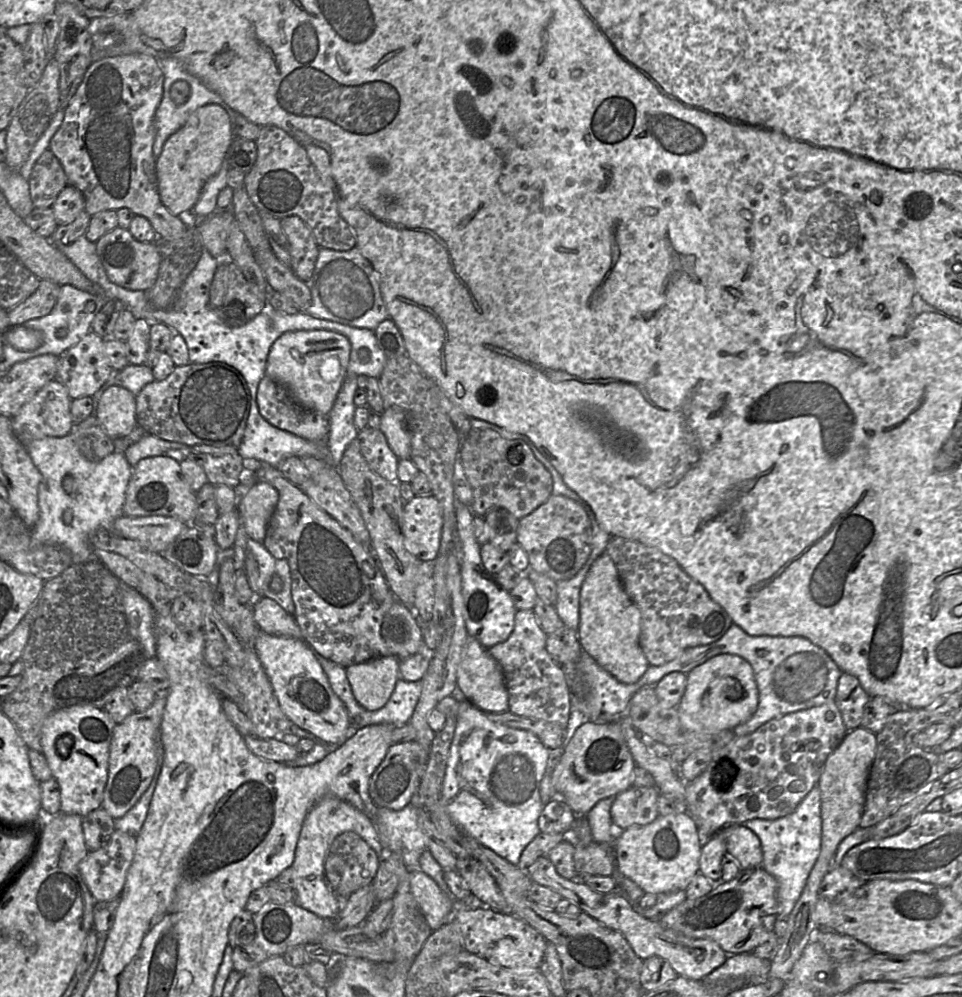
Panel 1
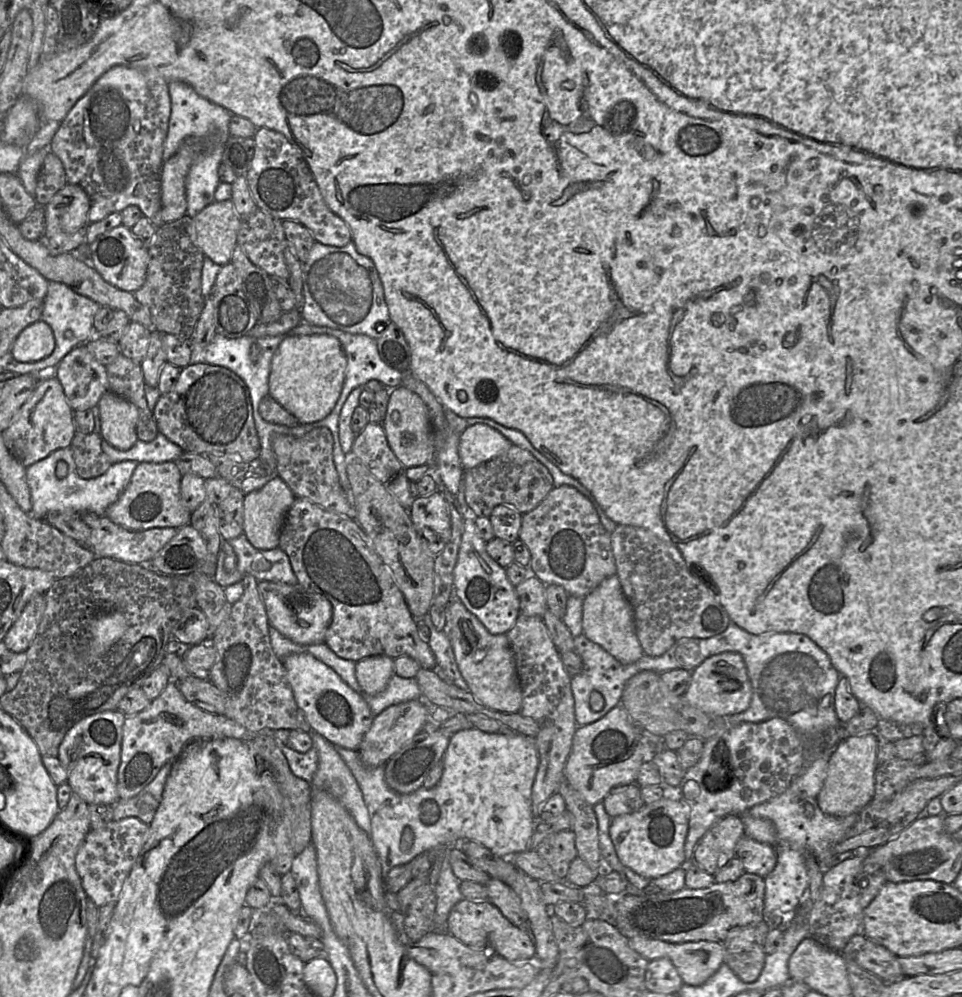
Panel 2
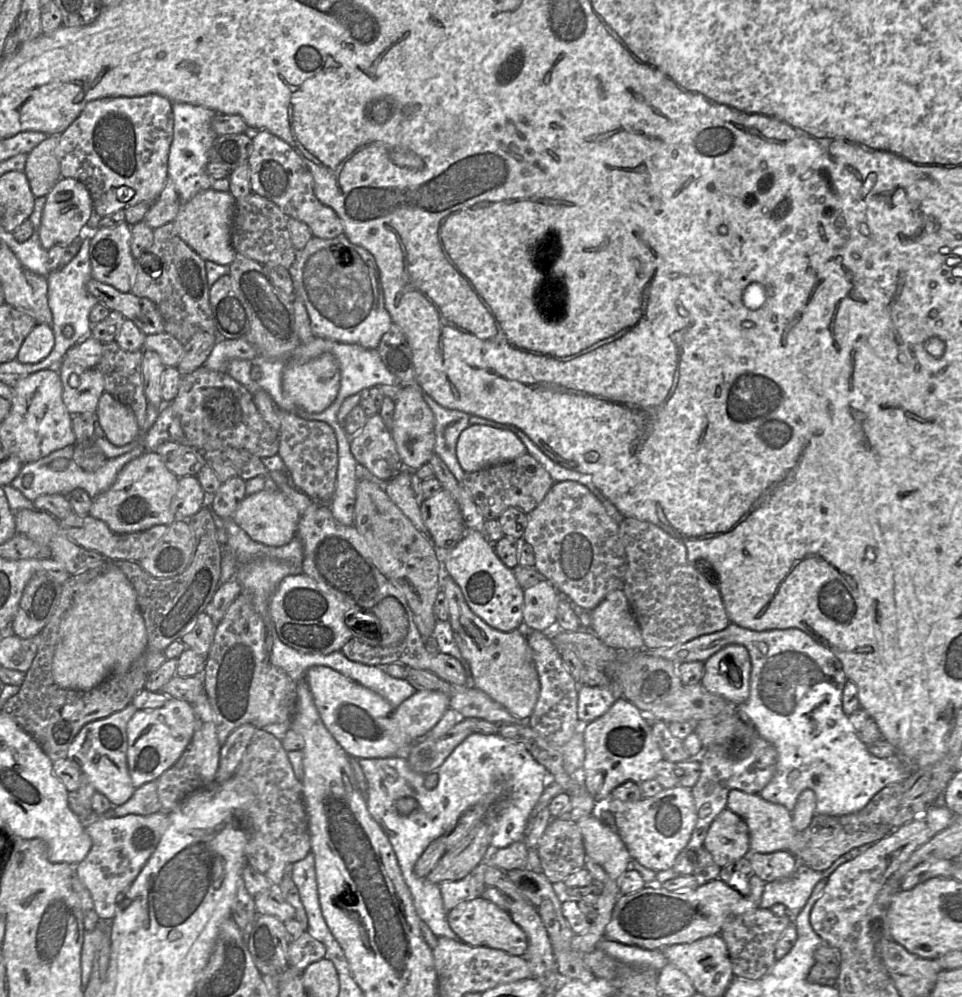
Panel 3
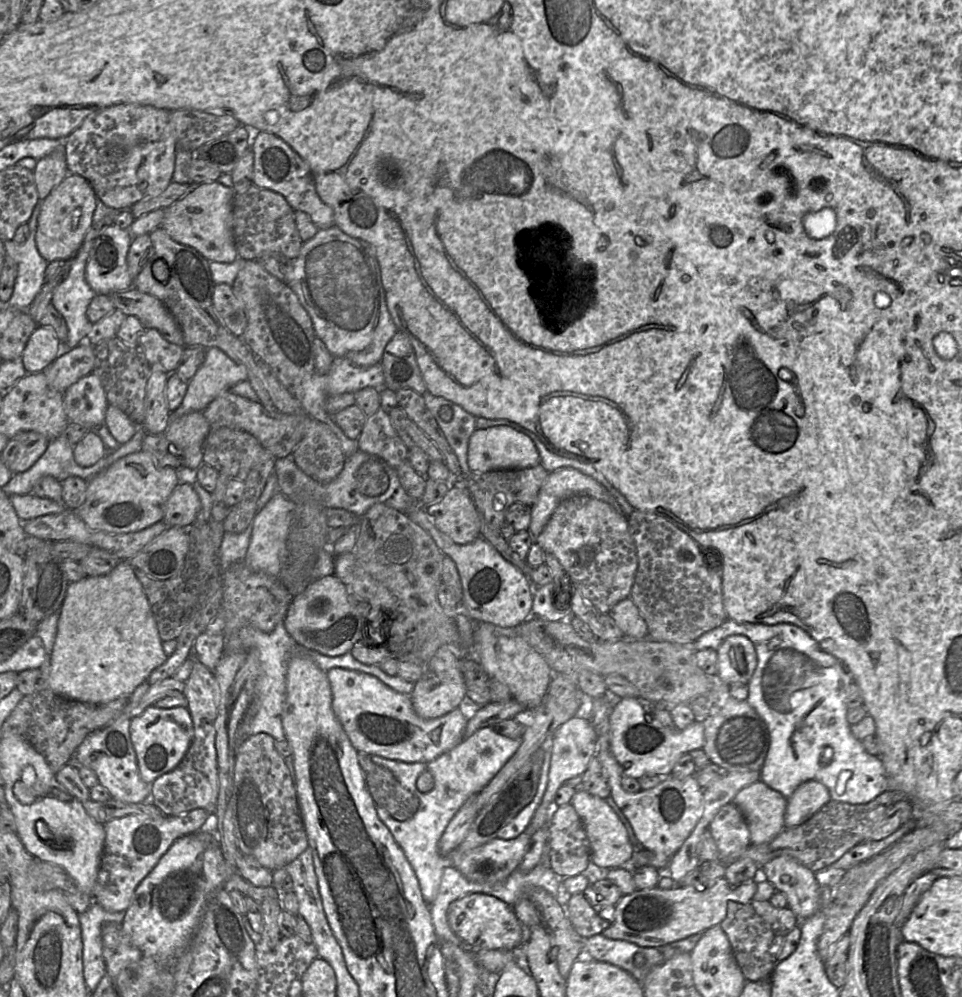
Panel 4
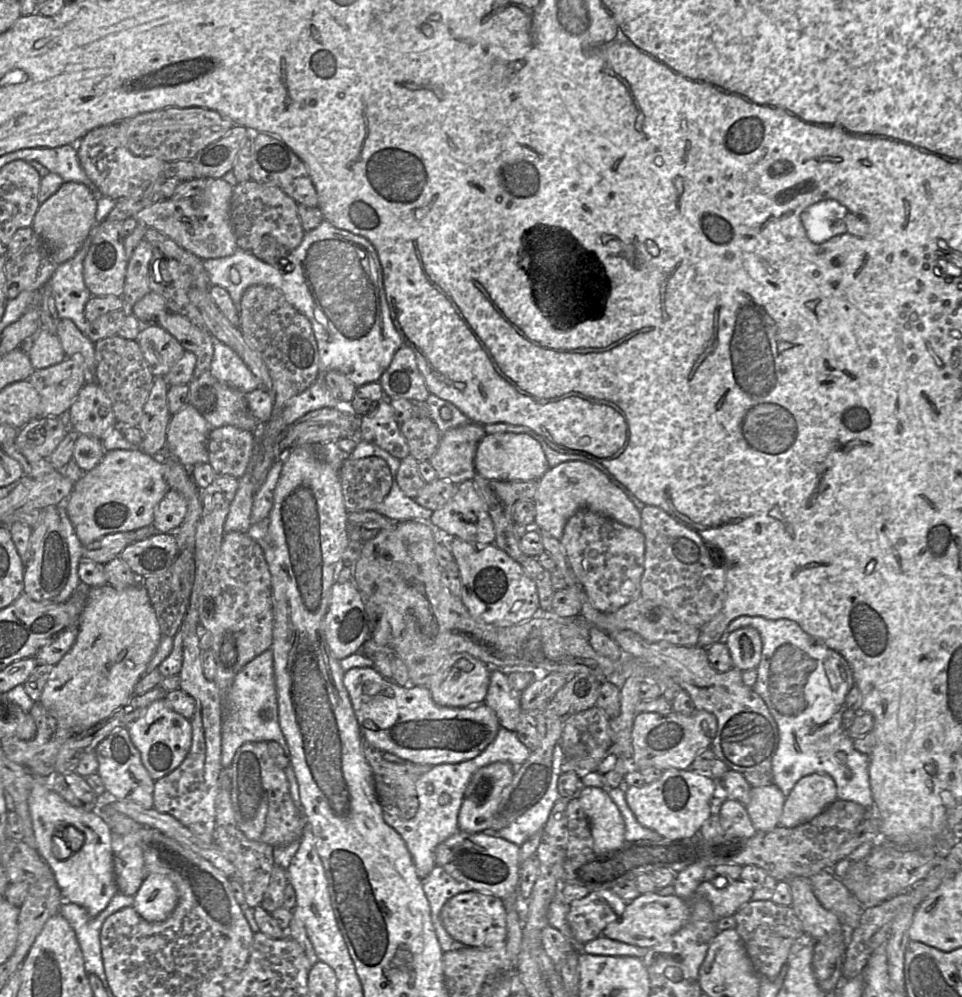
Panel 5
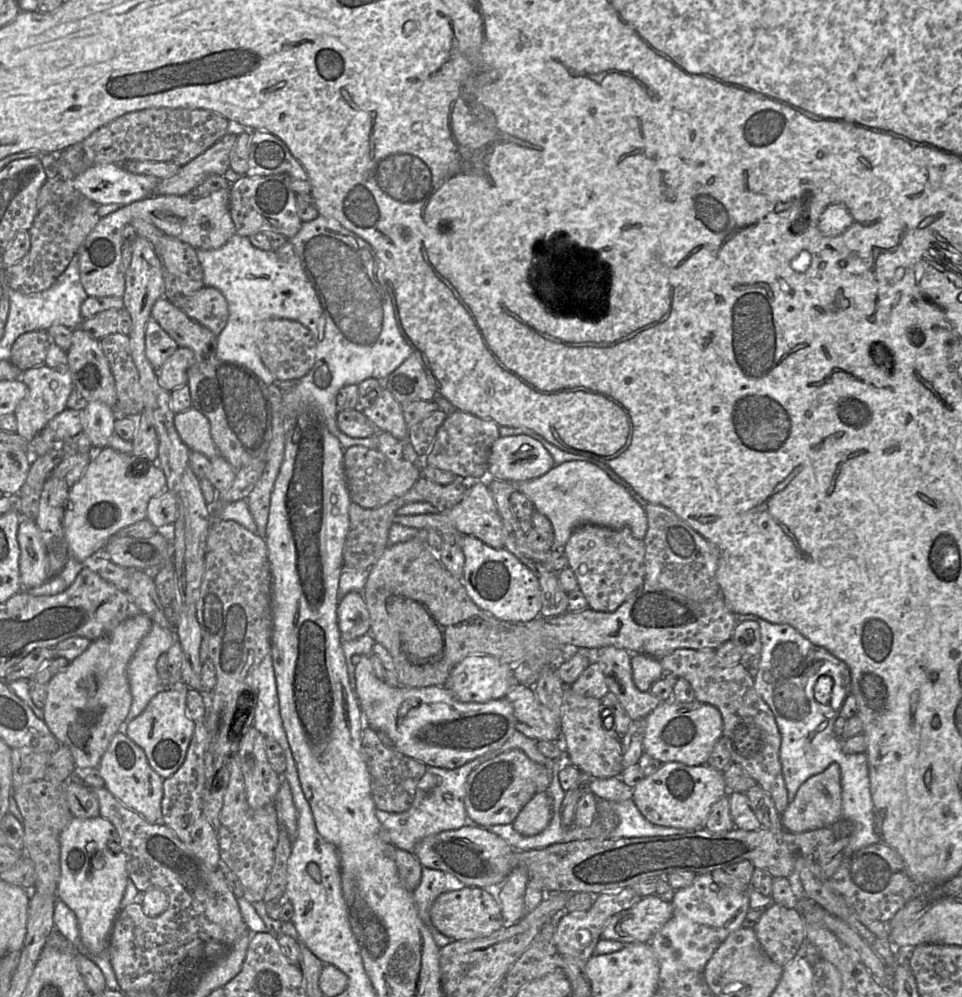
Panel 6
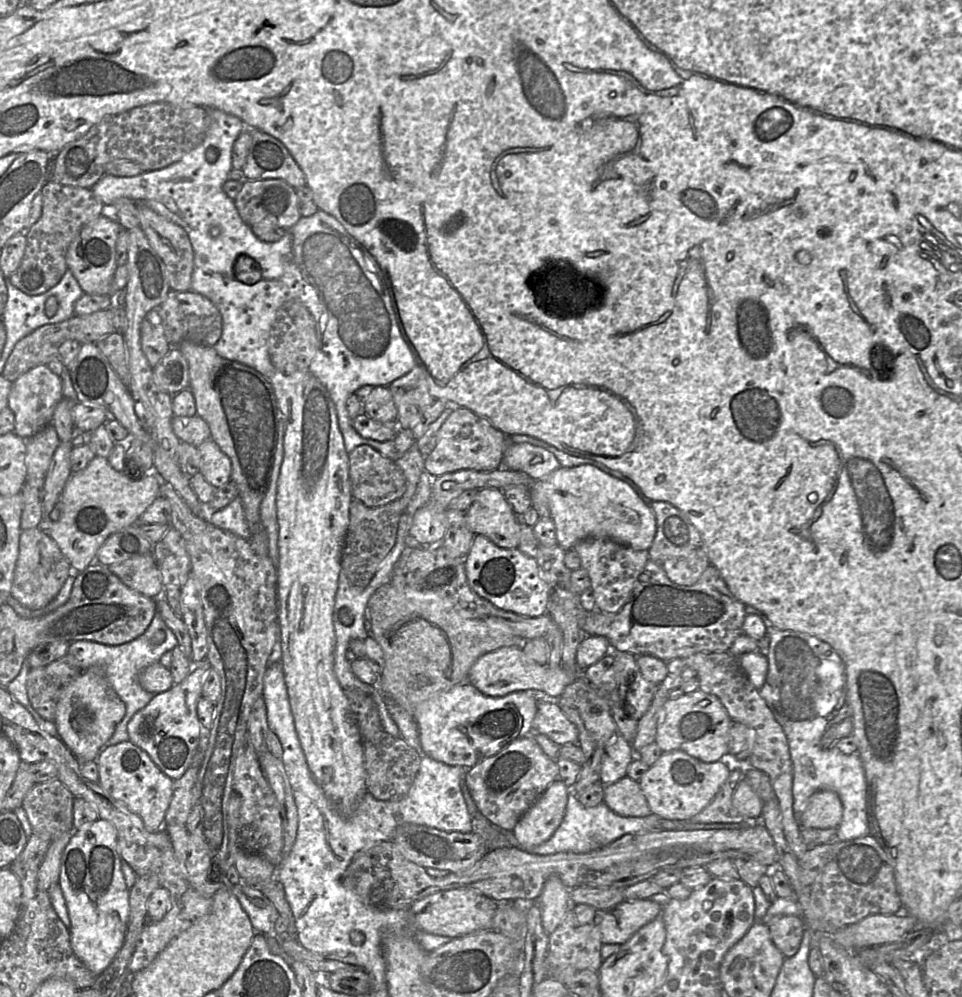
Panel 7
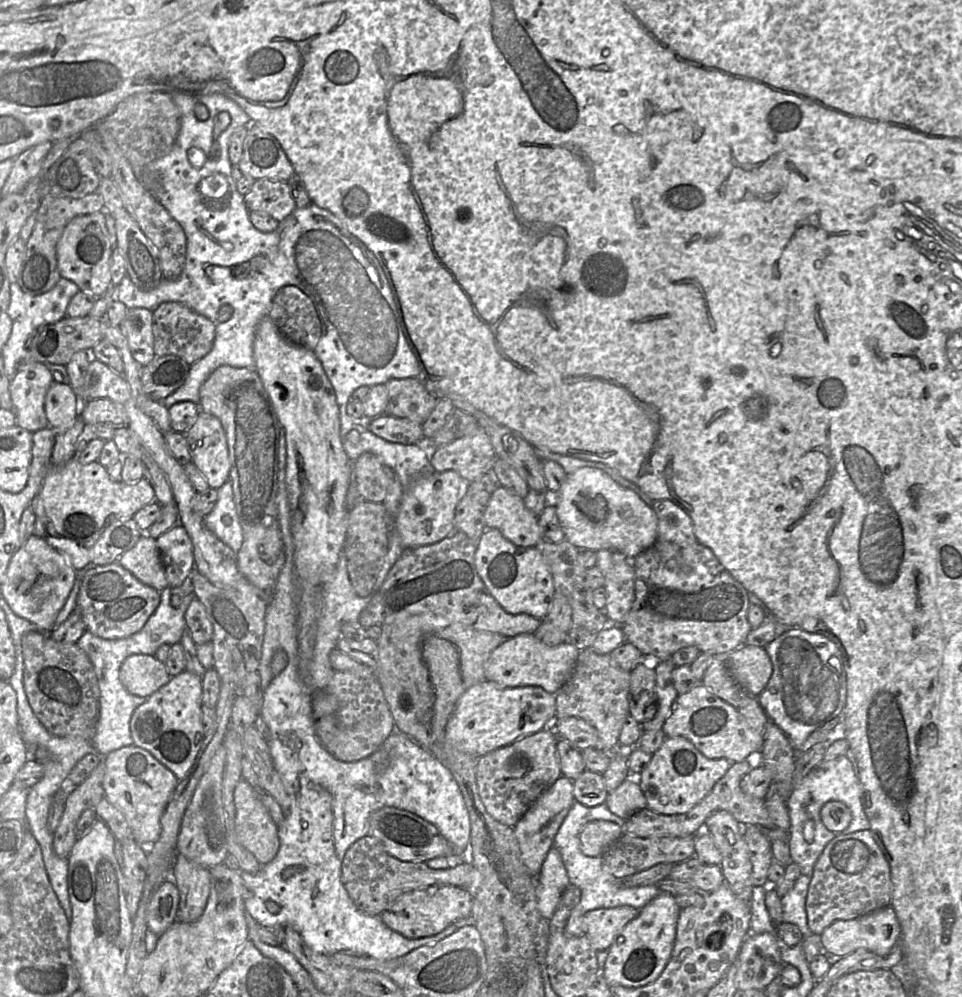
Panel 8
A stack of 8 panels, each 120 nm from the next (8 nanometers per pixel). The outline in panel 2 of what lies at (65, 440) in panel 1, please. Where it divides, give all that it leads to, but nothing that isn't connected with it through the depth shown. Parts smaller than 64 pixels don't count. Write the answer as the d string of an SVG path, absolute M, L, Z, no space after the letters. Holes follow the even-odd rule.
M71 447L60 448L47 457L26 467L26 479L30 488L33 517L45 519L50 512L76 513L91 511L98 516L105 515L107 509L115 503L130 483L132 474L138 462L123 460L112 463L108 470L95 478L83 479L77 473ZM59 461L66 462L67 475L58 478L55 474Z

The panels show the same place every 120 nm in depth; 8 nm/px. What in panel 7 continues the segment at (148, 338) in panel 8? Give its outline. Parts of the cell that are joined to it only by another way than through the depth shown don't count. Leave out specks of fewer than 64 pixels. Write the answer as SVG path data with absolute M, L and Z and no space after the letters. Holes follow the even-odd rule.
M157 310L149 311L143 319L141 346L149 364L153 368L172 348L166 339L162 320Z

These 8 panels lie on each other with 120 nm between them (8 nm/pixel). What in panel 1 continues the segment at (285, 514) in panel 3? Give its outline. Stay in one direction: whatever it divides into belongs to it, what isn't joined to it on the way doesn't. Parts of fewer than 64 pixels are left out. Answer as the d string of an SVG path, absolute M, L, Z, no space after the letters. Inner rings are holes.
M256 482L242 496L239 502L239 514L250 538L263 543L278 501L279 492L268 482Z

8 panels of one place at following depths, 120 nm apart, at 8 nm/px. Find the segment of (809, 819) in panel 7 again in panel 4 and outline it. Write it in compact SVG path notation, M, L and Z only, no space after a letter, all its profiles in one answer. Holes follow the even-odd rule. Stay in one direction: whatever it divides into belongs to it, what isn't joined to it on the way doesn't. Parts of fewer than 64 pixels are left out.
M808 780L799 784L787 799L784 828L799 826L830 801L830 793L822 783Z

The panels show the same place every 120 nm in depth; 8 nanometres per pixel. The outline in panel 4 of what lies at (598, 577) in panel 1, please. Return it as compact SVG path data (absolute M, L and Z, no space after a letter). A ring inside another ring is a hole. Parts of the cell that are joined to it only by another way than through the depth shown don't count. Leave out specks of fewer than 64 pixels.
M630 598L618 602L609 614L623 632L624 638L636 640L647 638L646 622Z

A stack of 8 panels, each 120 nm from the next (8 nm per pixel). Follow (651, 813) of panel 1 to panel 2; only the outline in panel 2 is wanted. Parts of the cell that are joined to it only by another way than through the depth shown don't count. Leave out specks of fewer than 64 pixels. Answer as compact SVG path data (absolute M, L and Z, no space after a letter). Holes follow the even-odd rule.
M637 783L612 789L603 803L606 812L612 819L623 814L637 812L645 805L641 796L641 787Z

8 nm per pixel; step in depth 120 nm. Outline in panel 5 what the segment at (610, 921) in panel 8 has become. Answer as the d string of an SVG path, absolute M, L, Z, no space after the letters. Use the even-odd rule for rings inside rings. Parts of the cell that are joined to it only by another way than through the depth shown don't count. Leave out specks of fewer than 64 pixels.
M656 891L645 893L628 902L621 917L608 924L602 935L616 941L649 949L679 931L689 920L690 914L690 903L675 894L661 896Z

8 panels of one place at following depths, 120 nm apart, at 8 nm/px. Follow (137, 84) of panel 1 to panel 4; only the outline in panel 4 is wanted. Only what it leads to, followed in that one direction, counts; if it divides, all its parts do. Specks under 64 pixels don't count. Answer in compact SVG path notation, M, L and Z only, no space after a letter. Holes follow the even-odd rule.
M117 104L90 114L64 139L64 154L69 173L85 178L98 199L115 210L131 209L143 199L158 196L173 180L176 140L170 112L150 105Z

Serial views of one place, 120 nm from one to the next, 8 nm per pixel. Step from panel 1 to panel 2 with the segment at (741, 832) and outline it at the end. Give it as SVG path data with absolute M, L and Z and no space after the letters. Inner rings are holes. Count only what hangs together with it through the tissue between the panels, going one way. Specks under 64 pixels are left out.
M747 835L737 842L736 857L741 860L745 872L763 878L775 868L777 863L774 847L760 843Z

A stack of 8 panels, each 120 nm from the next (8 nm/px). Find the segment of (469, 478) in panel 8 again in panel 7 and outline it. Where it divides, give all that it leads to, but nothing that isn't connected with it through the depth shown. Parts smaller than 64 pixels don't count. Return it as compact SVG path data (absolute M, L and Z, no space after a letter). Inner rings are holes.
M454 407L442 424L435 448L424 457L425 471L432 476L462 469L492 471L503 467L502 458L506 449L506 435L490 421L466 407Z

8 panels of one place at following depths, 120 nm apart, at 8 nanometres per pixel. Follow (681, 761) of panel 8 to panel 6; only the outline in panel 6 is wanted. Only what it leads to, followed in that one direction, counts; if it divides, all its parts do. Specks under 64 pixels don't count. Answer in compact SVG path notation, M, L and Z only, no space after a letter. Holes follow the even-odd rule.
M668 762L634 788L632 800L652 824L694 830L704 826L712 807L727 794L727 790L721 771L707 765L687 766L680 762Z

